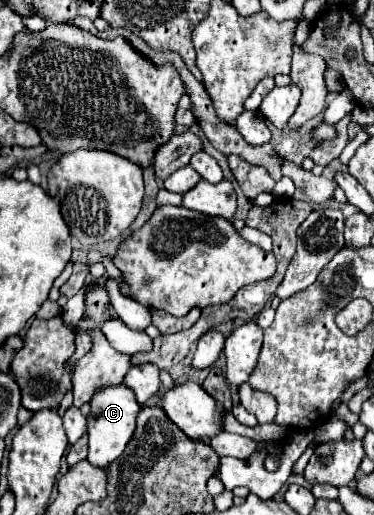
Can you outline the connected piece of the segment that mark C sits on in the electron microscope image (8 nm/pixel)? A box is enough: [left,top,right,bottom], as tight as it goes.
[86,384,140,468]

